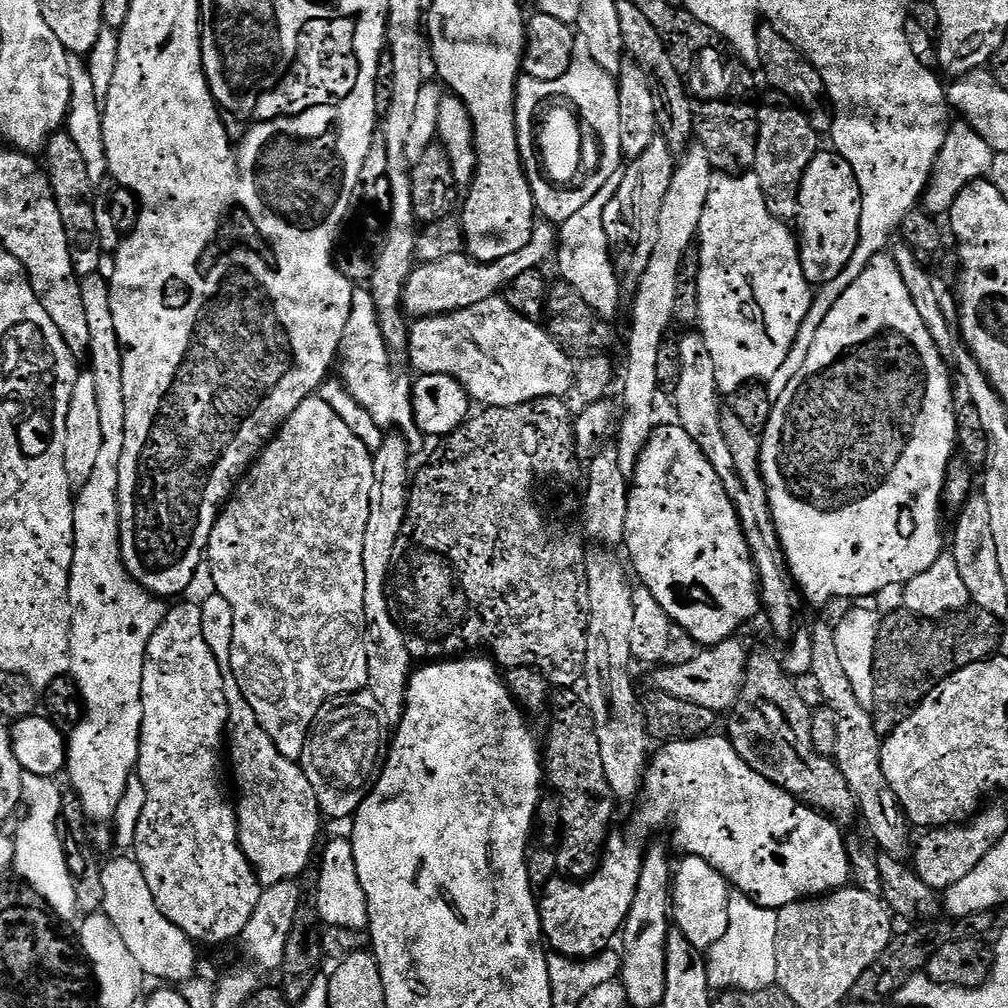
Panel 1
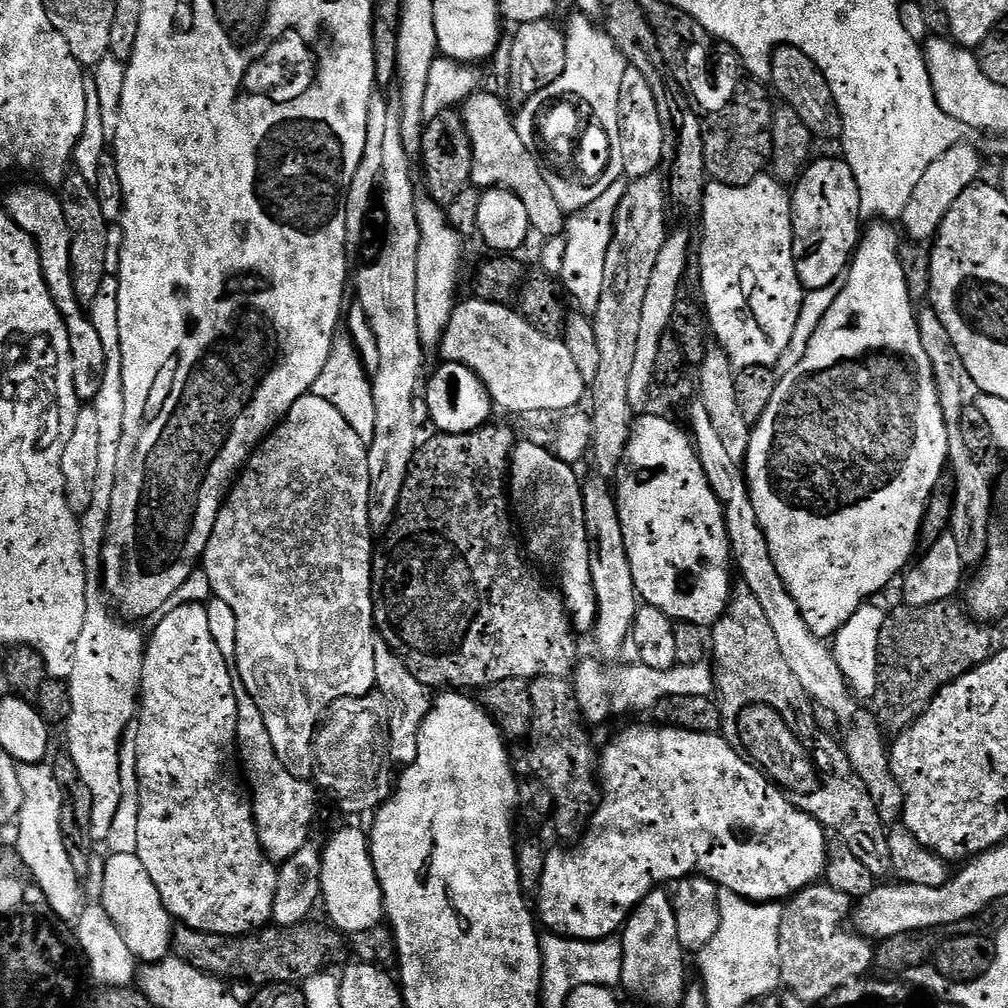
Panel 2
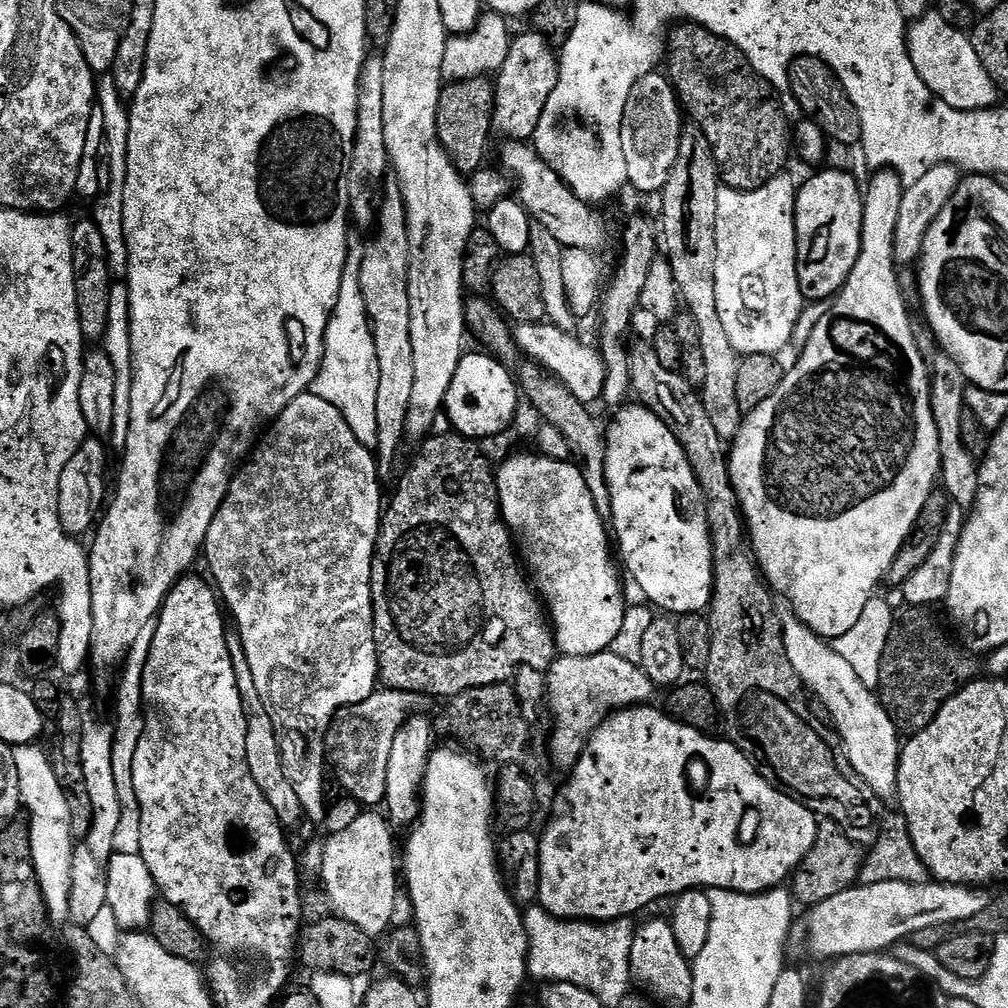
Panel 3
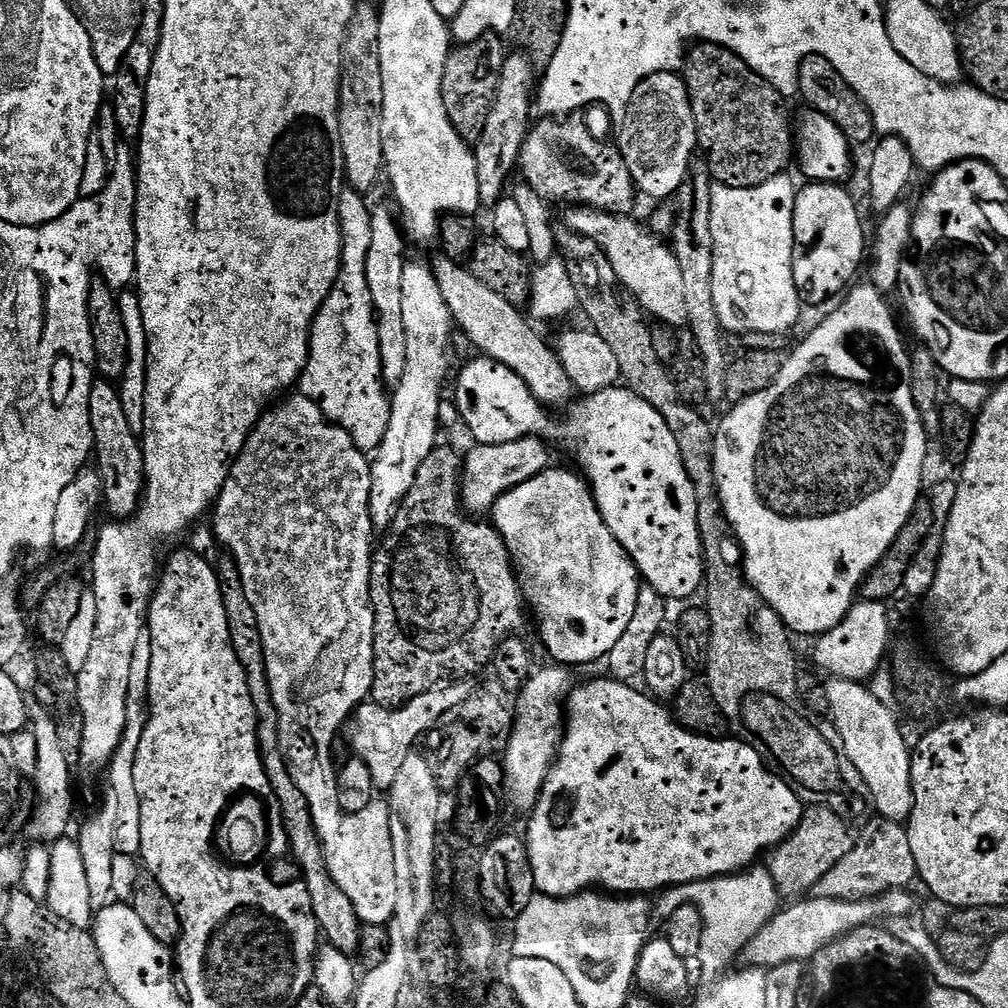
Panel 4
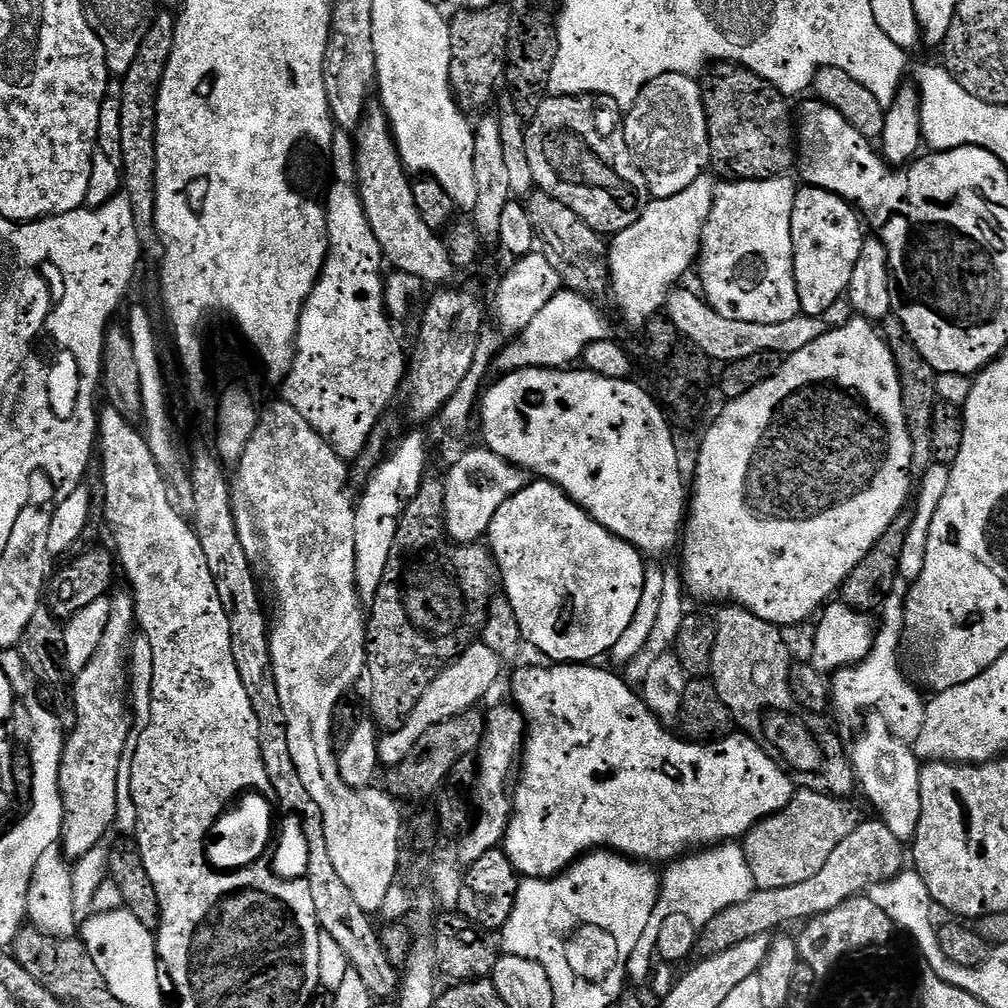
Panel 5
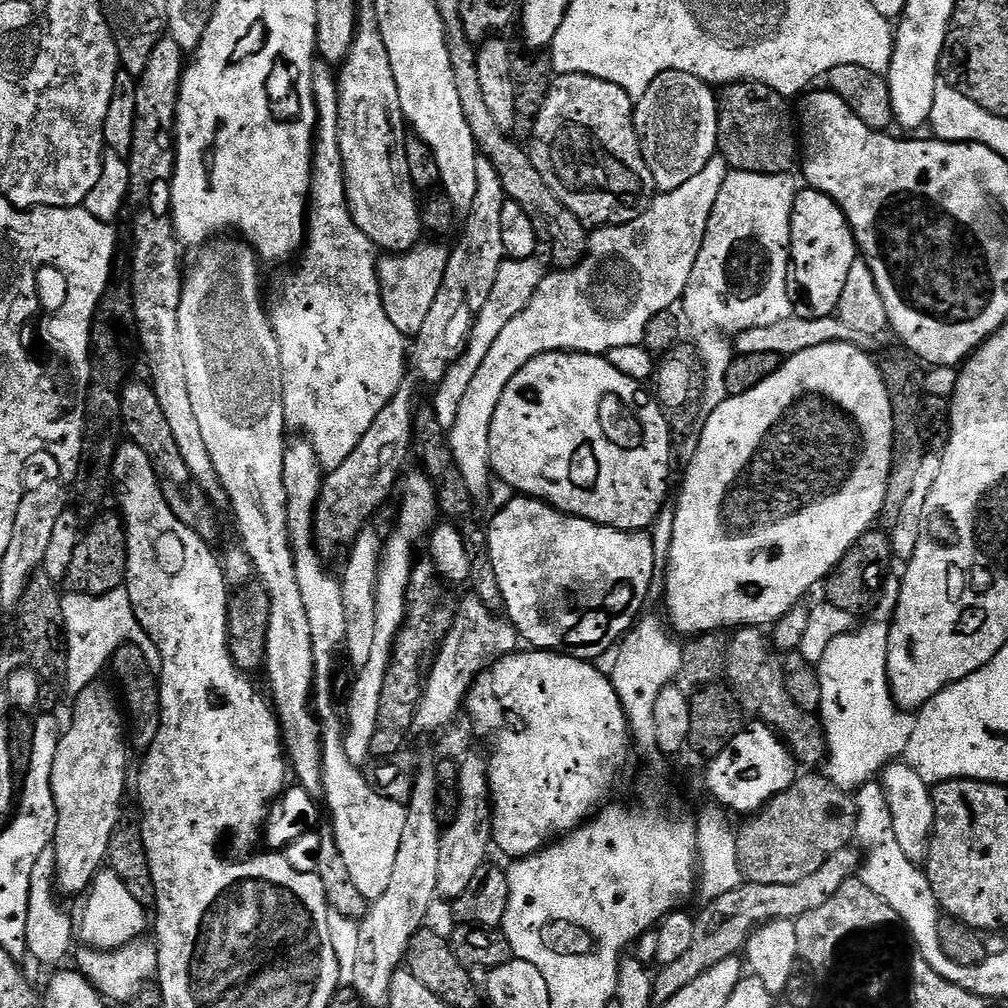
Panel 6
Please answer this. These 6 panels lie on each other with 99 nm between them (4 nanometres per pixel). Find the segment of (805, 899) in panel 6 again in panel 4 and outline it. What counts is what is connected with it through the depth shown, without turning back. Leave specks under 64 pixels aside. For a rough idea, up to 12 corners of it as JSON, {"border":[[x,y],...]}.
{"border":[[869,819],[812,888],[871,900],[916,884],[908,829]]}

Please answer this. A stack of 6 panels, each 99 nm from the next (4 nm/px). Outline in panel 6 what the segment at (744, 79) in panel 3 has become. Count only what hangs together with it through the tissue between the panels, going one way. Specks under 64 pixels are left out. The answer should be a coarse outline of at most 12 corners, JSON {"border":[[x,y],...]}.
{"border":[[753,80],[719,97],[731,169],[783,176],[798,124],[782,94]]}

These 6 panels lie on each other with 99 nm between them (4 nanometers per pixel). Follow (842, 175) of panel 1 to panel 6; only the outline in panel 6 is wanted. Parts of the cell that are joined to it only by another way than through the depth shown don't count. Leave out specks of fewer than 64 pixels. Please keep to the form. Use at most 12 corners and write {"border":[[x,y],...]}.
{"border":[[815,188],[792,207],[790,268],[807,315],[839,309],[856,259],[843,210]]}

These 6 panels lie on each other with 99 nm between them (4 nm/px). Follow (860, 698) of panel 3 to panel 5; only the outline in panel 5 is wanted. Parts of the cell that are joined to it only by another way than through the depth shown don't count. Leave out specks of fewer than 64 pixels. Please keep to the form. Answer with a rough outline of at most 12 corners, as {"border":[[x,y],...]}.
{"border":[[877,714],[850,750],[894,838],[922,818],[921,761]]}

